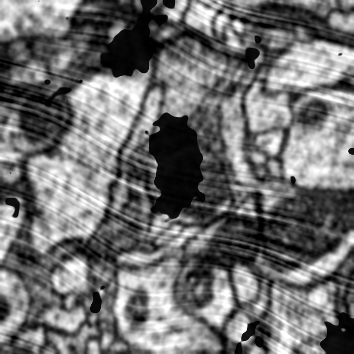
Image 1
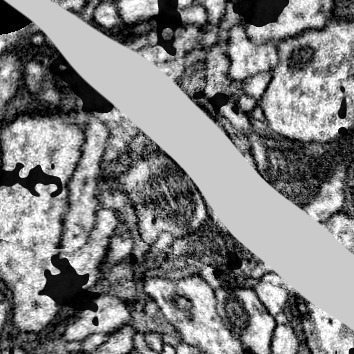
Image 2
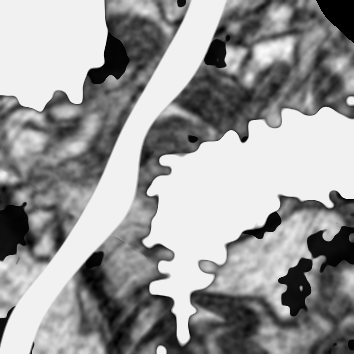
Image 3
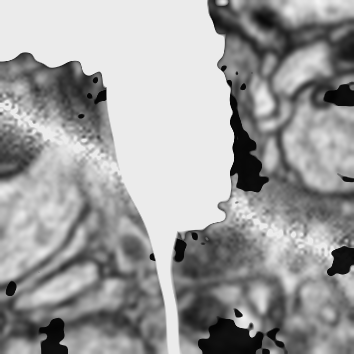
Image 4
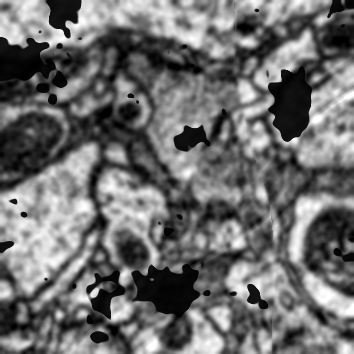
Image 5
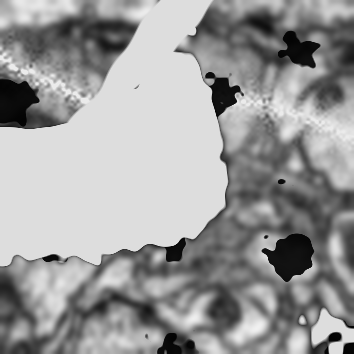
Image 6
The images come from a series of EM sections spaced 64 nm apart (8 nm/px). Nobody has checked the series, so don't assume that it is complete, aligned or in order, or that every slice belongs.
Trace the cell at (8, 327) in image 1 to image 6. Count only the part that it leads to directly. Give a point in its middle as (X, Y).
(17, 353)

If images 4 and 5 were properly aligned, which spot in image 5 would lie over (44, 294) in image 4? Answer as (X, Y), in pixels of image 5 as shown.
(77, 296)

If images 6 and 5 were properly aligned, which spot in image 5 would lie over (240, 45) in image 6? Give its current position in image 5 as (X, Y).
(219, 80)

